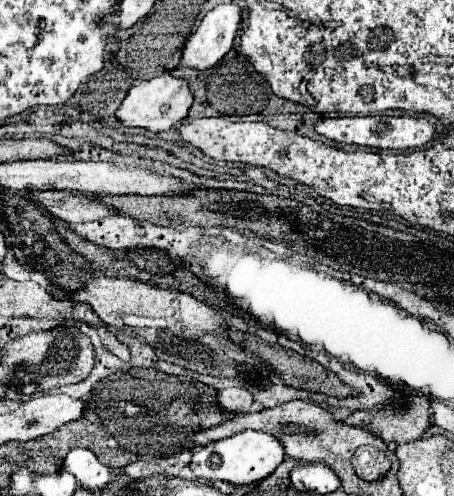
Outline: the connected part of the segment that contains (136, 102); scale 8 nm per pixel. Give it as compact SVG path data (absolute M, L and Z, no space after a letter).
M160 74L150 80L140 80L140 84L132 86L122 106L116 110L116 118L124 122L124 126L134 126L134 128L140 126L152 132L164 132L170 126L184 120L188 116L190 106L192 106L192 92L188 80L174 78L172 74Z

